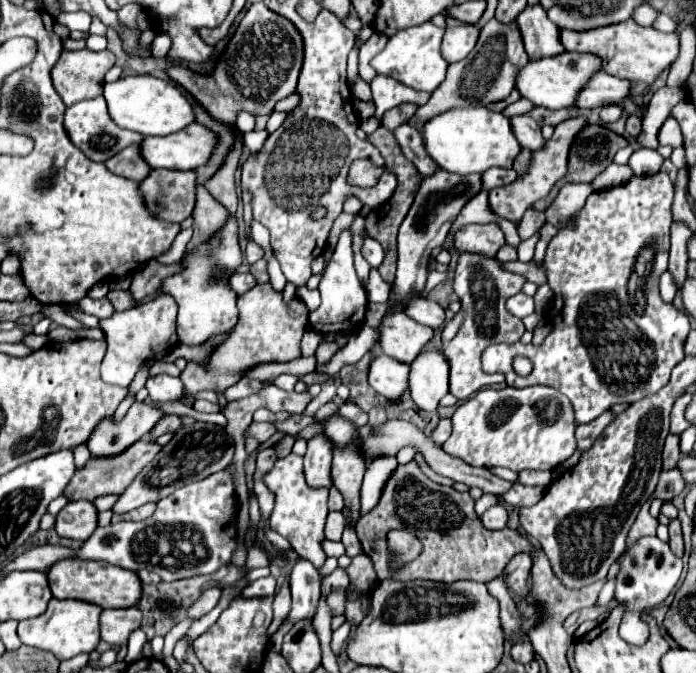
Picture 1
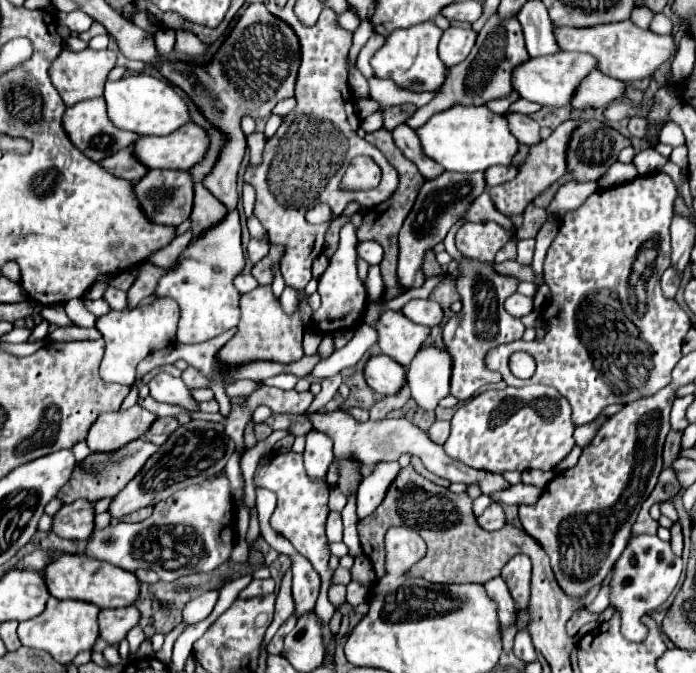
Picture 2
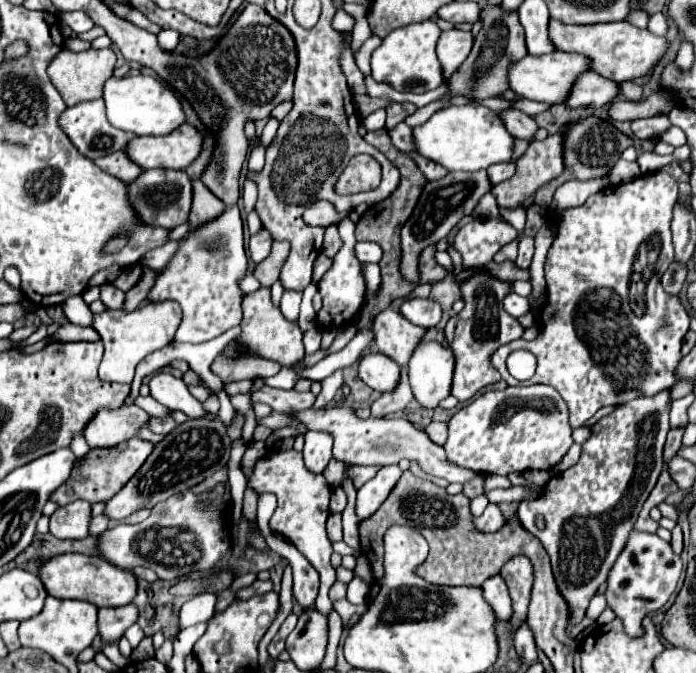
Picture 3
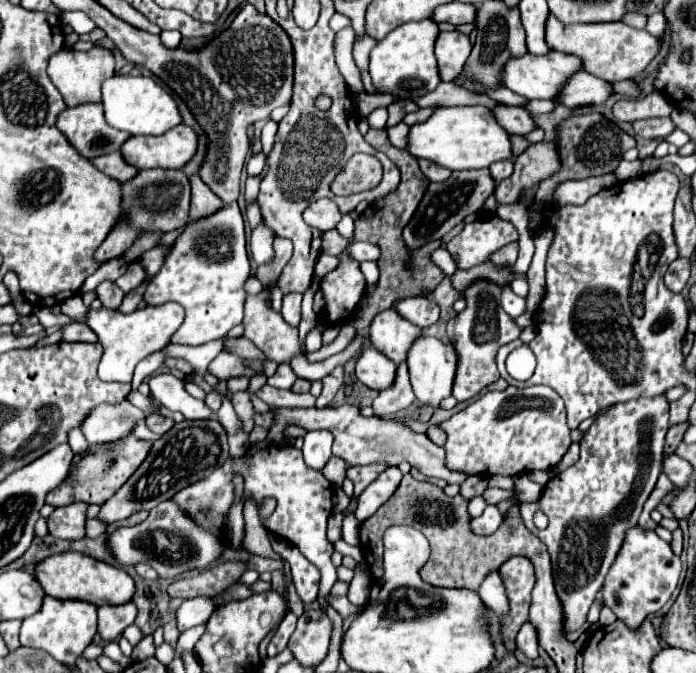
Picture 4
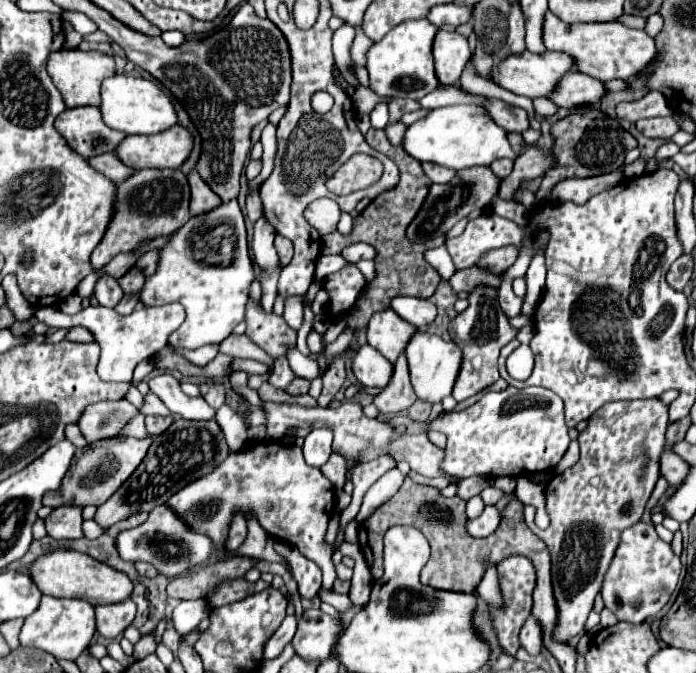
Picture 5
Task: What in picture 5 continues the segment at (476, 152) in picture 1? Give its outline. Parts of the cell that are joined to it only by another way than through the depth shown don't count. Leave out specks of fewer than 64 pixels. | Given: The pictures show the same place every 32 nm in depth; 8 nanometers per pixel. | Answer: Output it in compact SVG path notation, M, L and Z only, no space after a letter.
M456 104L430 110L424 118L416 120L412 126L406 128L402 148L418 162L432 162L456 170L492 164L492 160L498 158L515 160L518 156L512 152L506 132L492 122L484 108L476 104Z

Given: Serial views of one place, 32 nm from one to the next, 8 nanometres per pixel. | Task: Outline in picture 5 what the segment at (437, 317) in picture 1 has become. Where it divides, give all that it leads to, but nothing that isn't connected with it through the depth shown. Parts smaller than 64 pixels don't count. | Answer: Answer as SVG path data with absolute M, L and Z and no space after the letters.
M396 296L390 302L390 308L400 318L404 318L406 322L410 322L416 328L424 328L436 318L436 306L432 304L432 300L420 300L420 298L412 298L412 296Z

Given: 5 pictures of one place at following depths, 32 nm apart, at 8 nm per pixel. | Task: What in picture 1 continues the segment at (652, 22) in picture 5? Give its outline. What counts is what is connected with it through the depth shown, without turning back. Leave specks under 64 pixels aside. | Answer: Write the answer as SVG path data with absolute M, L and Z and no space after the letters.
M658 14L658 18L654 20L652 26L656 30L662 30L662 32L676 32L676 22L670 16L666 16L666 14Z

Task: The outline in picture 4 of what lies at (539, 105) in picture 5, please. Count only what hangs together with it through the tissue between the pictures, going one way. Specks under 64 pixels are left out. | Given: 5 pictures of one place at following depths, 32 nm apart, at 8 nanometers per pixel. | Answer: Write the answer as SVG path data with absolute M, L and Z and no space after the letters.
M532 100L532 102L528 102L526 110L528 110L532 116L536 116L536 114L548 114L548 112L552 112L554 106L556 106L556 104L550 102L550 100Z

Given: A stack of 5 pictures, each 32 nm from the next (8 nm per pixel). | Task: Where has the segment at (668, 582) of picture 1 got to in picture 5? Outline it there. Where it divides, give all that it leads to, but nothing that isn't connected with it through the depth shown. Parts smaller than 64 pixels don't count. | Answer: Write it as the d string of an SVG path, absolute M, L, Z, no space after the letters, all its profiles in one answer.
M638 522L620 534L614 558L604 574L602 598L604 606L616 614L618 620L642 624L650 616L658 614L670 600L680 574L680 558L672 552L670 544L662 542L654 530L654 524Z

